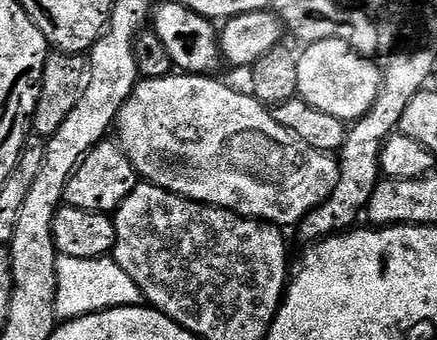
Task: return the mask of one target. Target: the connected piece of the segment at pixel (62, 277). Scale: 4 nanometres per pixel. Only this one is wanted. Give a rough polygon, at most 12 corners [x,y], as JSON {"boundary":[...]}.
{"boundary":[[111,256],[57,262],[55,314],[144,303]]}

